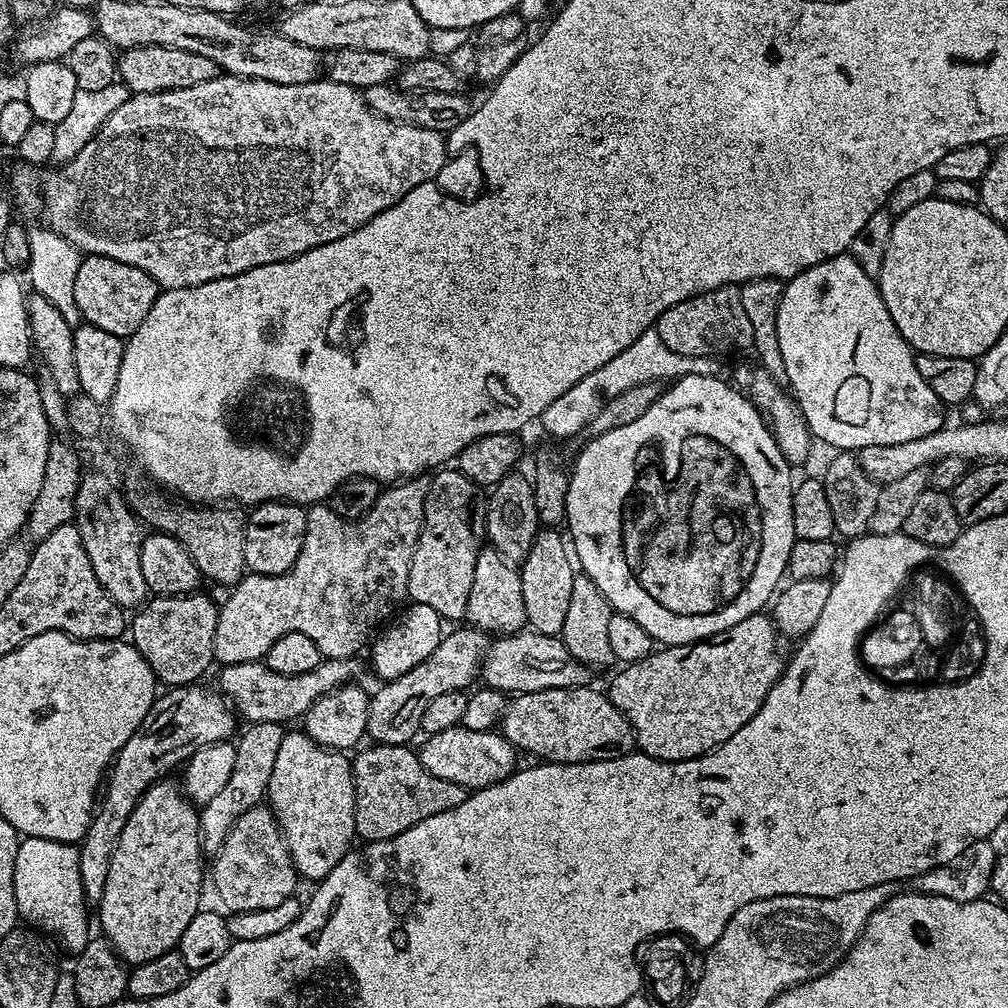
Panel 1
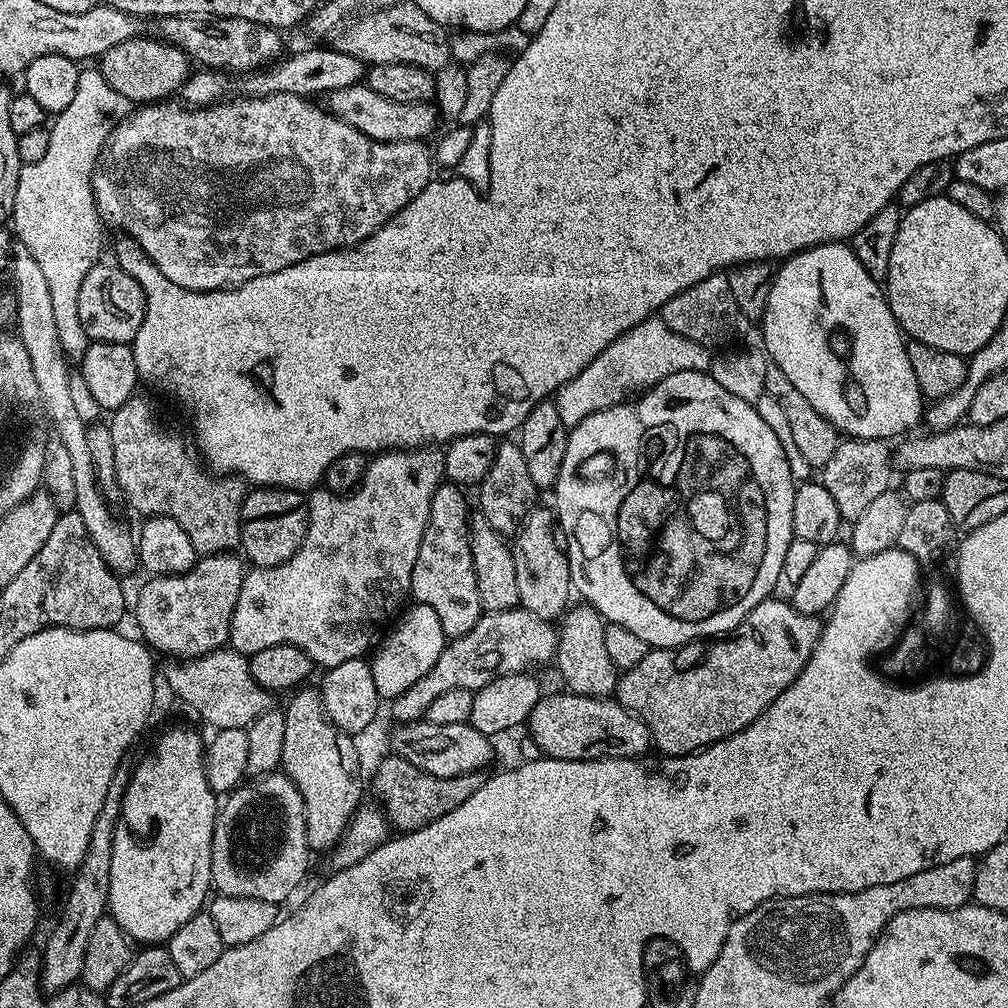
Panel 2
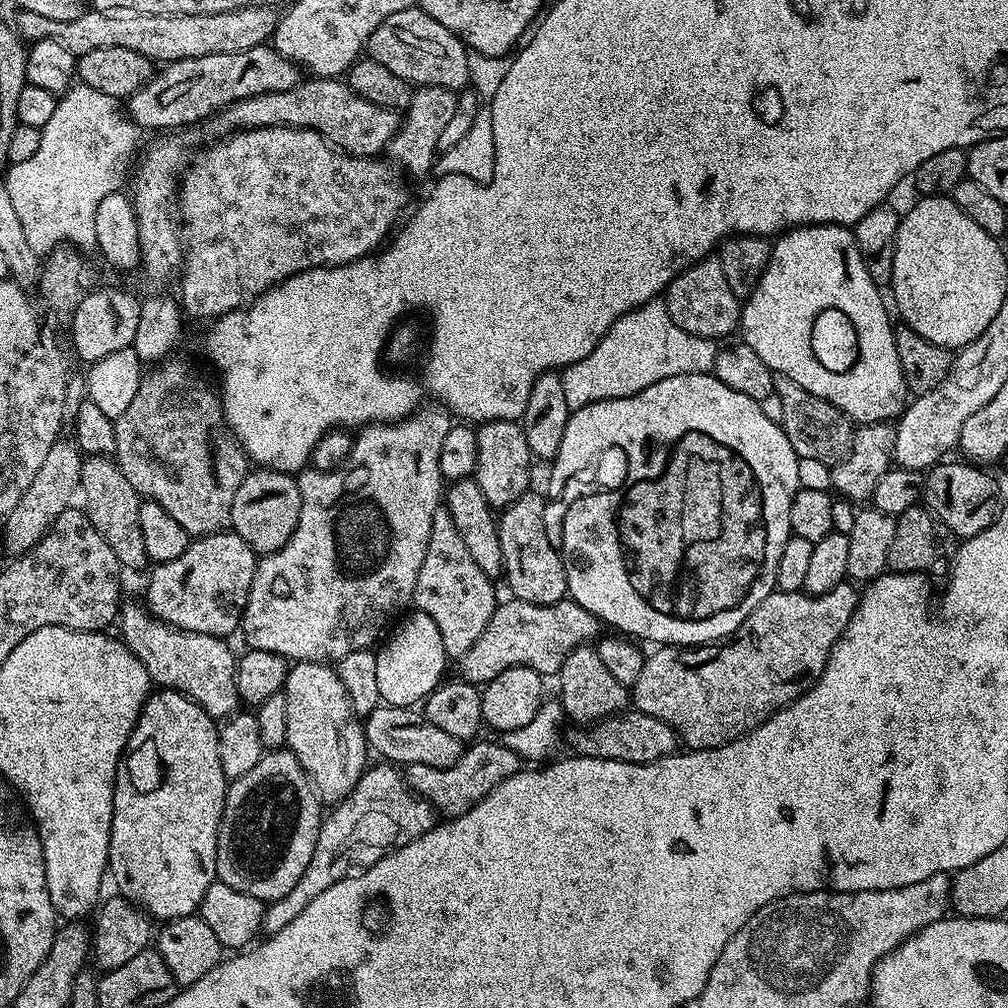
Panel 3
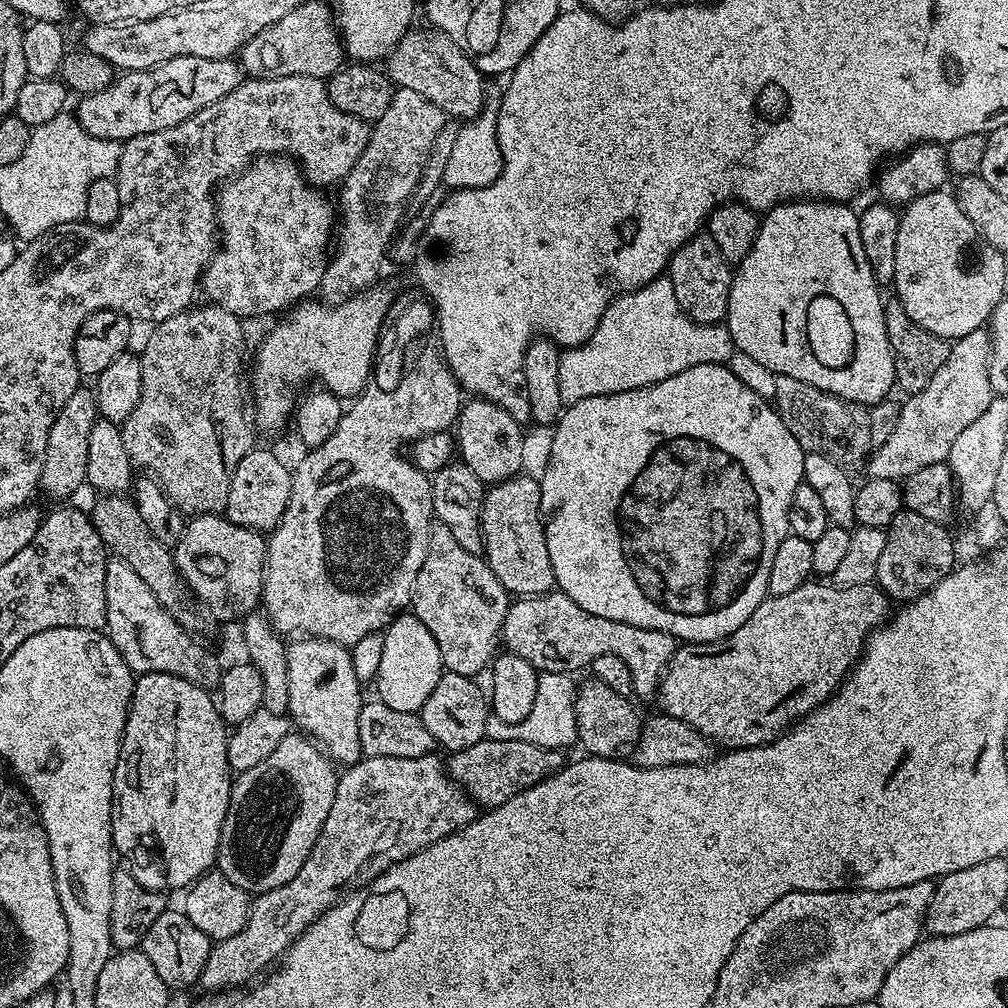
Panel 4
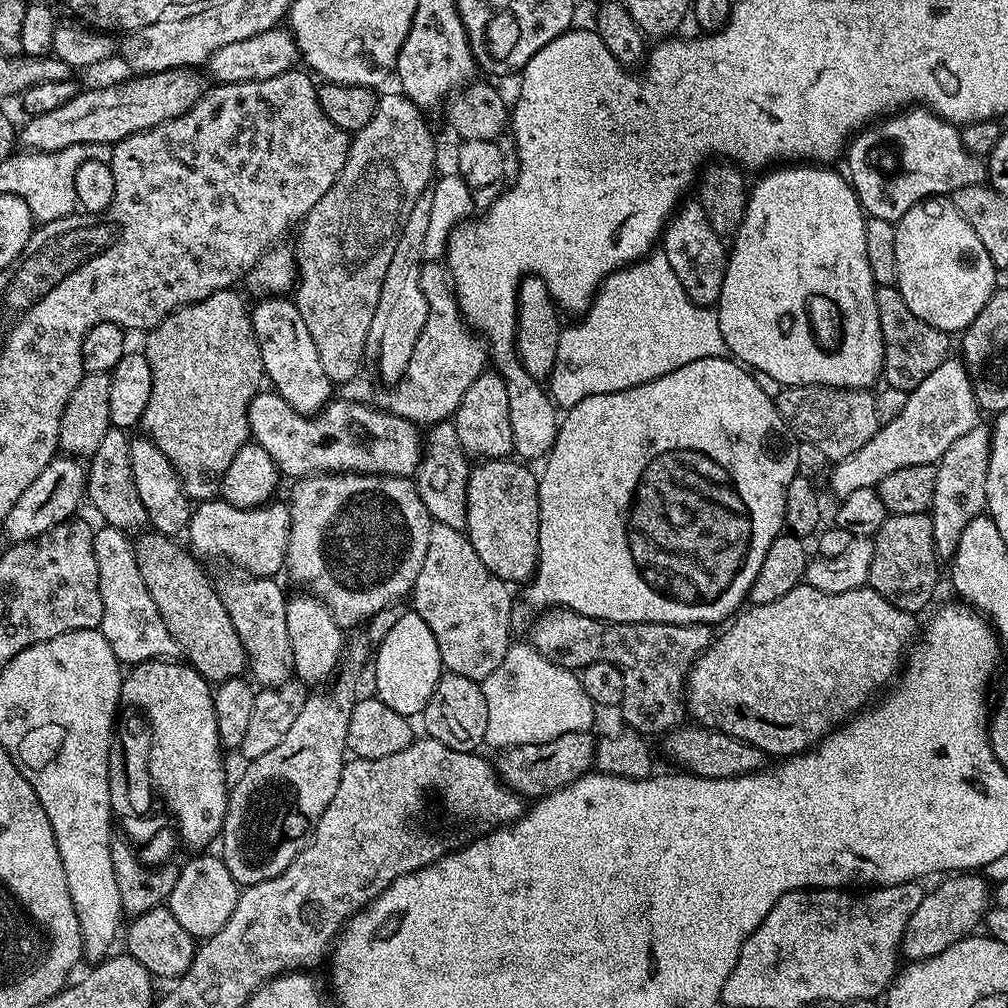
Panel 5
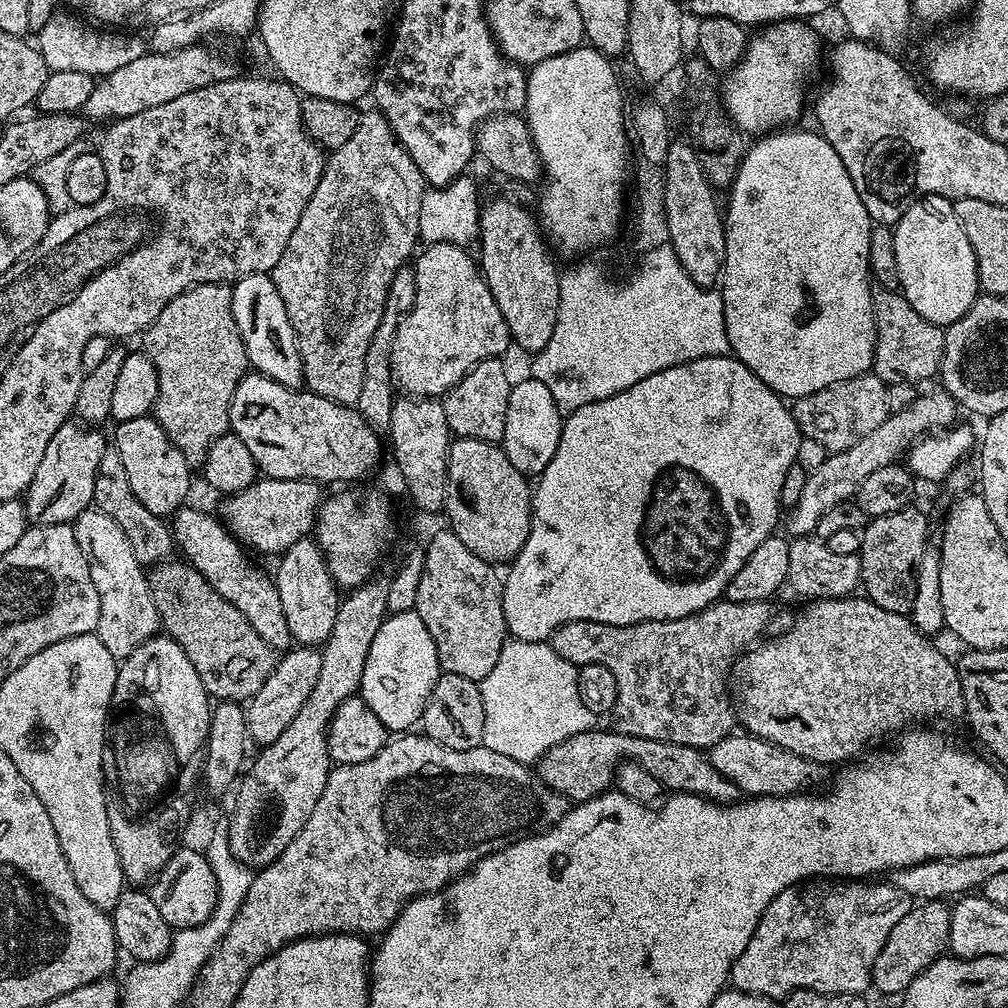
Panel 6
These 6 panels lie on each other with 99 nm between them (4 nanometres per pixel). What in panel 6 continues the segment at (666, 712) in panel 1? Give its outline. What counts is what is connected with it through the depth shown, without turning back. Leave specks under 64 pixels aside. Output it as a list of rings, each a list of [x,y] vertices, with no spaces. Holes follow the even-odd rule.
[[[860,594],[839,596],[836,600],[813,600],[805,603],[805,605],[805,608],[797,614],[796,621],[785,630],[784,636],[776,636],[773,640],[765,639],[755,646],[749,647],[732,667],[730,696],[734,701],[734,708],[738,713],[738,720],[742,728],[744,724],[743,731],[745,733],[756,736],[759,740],[777,744],[780,748],[790,750],[794,754],[806,758],[811,763],[821,766],[827,766],[827,764],[840,766],[845,762],[855,761],[861,755],[859,752],[867,744],[874,743],[879,736],[884,736],[887,732],[897,731],[896,733],[899,733],[917,722],[936,720],[939,716],[945,716],[948,720],[954,719],[955,716],[958,716],[958,718],[964,716],[962,682],[955,663],[951,659],[948,661],[932,645],[933,641],[912,625],[911,619],[905,613],[882,610],[882,606],[878,606],[872,600]]]

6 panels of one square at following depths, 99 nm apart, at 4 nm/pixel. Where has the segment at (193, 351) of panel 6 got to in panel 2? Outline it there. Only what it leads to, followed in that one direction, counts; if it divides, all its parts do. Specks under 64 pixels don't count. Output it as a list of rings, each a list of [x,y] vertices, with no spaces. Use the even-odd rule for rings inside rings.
[[[134,394],[129,398],[122,407],[116,409],[111,413],[110,419],[107,421],[108,429],[110,430],[110,438],[114,441],[114,470],[116,471],[116,481],[120,483],[120,490],[123,499],[128,499],[128,504],[136,512],[141,512],[141,517],[147,518],[149,516],[169,516],[174,518],[174,522],[178,522],[178,526],[182,526],[182,530],[186,530],[186,535],[190,537],[190,542],[194,542],[194,550],[200,556],[213,556],[219,552],[232,552],[240,548],[240,504],[244,501],[245,496],[248,495],[250,488],[245,481],[241,480],[239,476],[231,474],[213,474],[206,470],[202,463],[202,457],[193,441],[188,440],[176,428],[171,428],[168,424],[163,424],[160,421],[160,416],[156,413],[156,408],[141,394]]]

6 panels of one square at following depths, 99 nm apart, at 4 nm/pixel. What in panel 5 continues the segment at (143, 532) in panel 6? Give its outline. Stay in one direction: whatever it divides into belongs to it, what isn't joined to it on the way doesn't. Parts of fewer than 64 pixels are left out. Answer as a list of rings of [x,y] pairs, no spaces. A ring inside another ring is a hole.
[[[111,427],[106,438],[102,438],[98,450],[86,464],[86,500],[101,516],[105,525],[119,528],[125,534],[135,533],[149,527],[148,515],[142,506],[142,498],[138,498],[138,490],[134,490],[134,482],[130,474],[130,436],[123,428]]]

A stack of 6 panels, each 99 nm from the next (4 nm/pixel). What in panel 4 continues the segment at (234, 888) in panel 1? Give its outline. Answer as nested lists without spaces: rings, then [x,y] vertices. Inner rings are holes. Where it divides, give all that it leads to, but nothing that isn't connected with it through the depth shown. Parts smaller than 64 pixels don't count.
[[[290,734],[278,742],[278,750],[258,766],[235,777],[230,806],[216,851],[215,867],[243,892],[259,894],[282,886],[302,870],[330,806],[338,772],[315,740]]]

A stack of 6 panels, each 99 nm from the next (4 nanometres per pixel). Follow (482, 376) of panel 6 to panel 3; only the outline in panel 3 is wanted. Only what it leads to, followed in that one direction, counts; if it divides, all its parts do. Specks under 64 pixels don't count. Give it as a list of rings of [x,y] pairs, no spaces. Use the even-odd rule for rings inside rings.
[[[485,420],[476,428],[478,462],[474,479],[486,494],[486,502],[493,510],[509,508],[526,491],[532,480],[534,457],[526,442],[523,427],[515,420]]]

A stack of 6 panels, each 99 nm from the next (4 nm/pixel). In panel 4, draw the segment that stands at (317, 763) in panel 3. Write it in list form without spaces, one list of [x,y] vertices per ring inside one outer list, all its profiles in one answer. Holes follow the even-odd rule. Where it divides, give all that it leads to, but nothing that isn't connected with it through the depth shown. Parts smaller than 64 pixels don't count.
[[[296,638],[287,645],[290,702],[287,715],[303,735],[320,745],[329,760],[347,766],[362,758],[358,738],[358,718],[365,697],[360,697],[362,683],[355,676],[351,651],[338,642],[319,638]]]

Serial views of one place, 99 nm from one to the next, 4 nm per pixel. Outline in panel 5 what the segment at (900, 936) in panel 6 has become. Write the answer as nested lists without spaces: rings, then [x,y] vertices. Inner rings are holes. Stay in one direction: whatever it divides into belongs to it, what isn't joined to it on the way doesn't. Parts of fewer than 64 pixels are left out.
[[[983,875],[973,876],[976,876],[973,880],[944,878],[933,892],[925,891],[922,902],[918,902],[918,910],[910,914],[910,922],[906,922],[904,937],[900,939],[900,952],[905,961],[925,960],[934,958],[934,954],[942,954],[942,950],[969,935],[972,926],[983,919],[990,908],[990,884]]]

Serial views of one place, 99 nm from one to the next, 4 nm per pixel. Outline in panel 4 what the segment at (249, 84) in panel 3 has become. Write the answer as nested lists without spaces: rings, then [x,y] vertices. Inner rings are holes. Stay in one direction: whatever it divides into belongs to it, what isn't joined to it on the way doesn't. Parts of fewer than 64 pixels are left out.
[[[170,58],[141,72],[125,71],[117,75],[106,90],[83,97],[74,109],[74,115],[94,138],[123,142],[186,122],[186,118],[210,106],[210,102],[226,98],[226,94],[245,79],[243,67],[232,58]]]

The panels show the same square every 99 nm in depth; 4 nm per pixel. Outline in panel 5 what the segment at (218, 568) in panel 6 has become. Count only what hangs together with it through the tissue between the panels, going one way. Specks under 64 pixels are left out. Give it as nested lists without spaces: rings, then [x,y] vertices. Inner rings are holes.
[[[239,574],[240,576],[215,577],[216,592],[222,598],[222,606],[230,614],[230,622],[234,622],[234,630],[238,630],[238,638],[242,638],[244,652],[248,655],[248,668],[251,679],[260,688],[271,688],[291,677],[294,672],[292,647],[290,646],[290,629],[286,626],[286,606],[289,597],[275,583],[275,579],[267,576]]]

